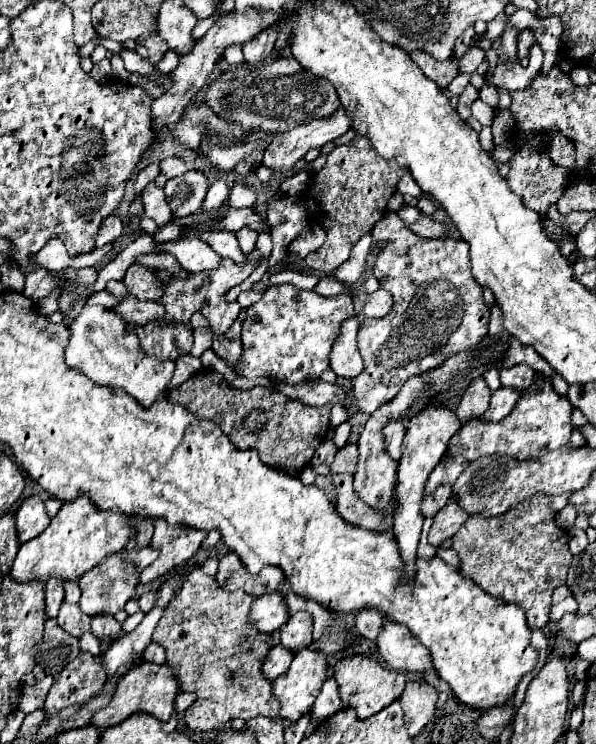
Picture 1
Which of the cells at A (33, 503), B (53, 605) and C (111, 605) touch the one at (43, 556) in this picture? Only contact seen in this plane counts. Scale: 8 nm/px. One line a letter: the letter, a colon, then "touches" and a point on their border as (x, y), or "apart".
A: touches (39, 533)
B: touches (54, 576)
C: touches (99, 563)

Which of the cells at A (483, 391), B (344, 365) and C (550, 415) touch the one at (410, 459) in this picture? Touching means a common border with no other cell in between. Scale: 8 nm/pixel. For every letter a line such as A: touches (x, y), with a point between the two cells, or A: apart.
A: touches (458, 418)
B: apart
C: touches (450, 438)

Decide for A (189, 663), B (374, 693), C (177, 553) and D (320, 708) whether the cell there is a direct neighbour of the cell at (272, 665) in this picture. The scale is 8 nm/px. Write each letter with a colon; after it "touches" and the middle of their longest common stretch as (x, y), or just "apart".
A: touches (262, 664)
B: apart
C: apart
D: apart

